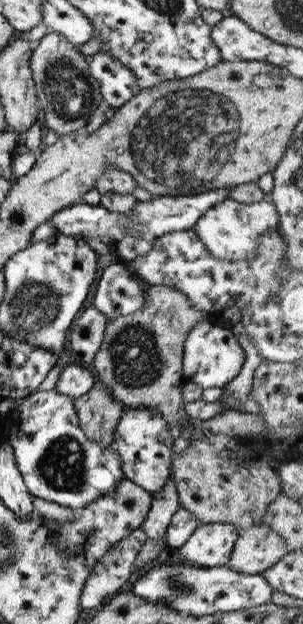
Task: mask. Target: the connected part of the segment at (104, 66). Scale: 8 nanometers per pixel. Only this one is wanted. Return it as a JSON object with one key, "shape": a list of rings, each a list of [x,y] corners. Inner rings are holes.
{"shape":[[[105,51],[90,58],[89,72],[101,85],[103,98],[114,108],[123,106],[142,91],[133,70],[119,64]]]}

